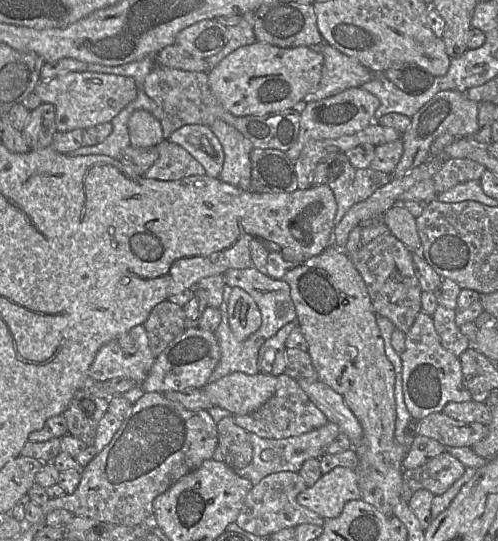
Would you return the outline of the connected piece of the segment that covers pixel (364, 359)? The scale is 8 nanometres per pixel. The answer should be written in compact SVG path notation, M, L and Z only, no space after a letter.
M262 241L249 243L252 267L272 279L282 280L290 286L290 296L295 305L298 326L307 342L307 352L318 373L318 380L339 393L363 428L363 438L355 449L358 455L358 486L361 499L373 505L386 516L393 516L393 509L401 500L403 460L407 449L395 438L396 375L386 356L384 340L377 324L377 314L371 303L365 282L353 265L349 255L331 244L324 251L304 262L290 262L277 251L270 251Z

